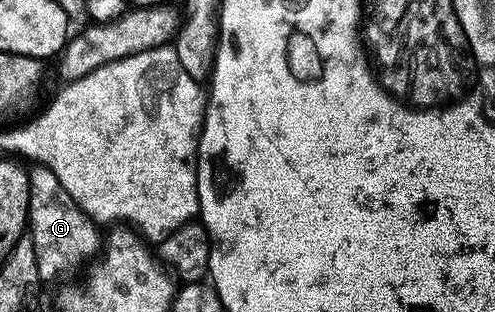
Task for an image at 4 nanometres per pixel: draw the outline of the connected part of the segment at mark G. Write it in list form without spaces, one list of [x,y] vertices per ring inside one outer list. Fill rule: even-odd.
[[[35,164],[29,170],[30,175],[30,219],[28,236],[34,240],[36,263],[43,279],[50,279],[57,273],[66,273],[74,269],[90,252],[100,245],[99,226],[80,206],[60,187],[60,179],[52,175],[48,167]]]

